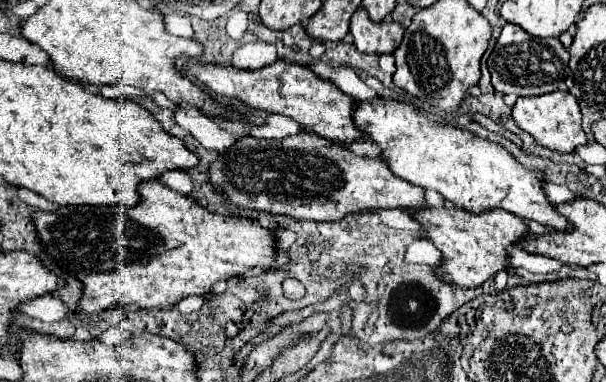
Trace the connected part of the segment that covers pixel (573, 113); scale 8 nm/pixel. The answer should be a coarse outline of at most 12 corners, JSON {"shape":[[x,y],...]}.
{"shape":[[570,92],[518,98],[512,118],[544,148],[586,144]]}

